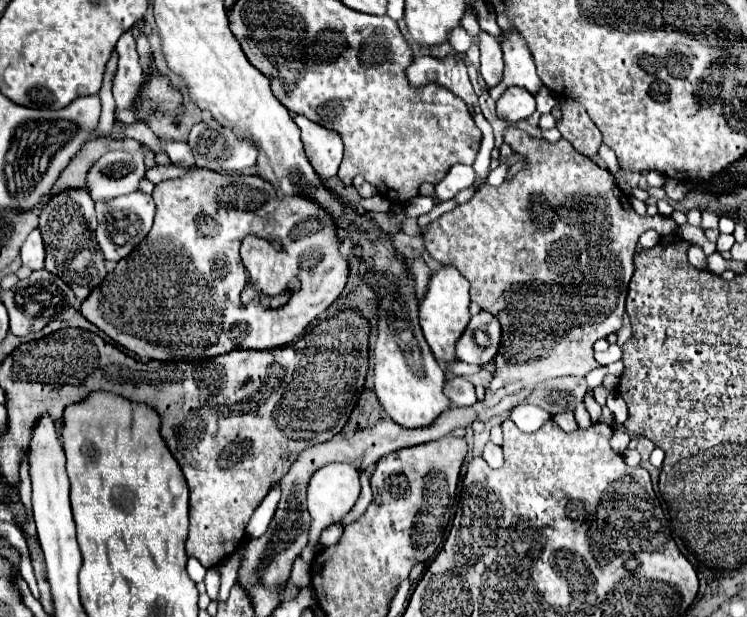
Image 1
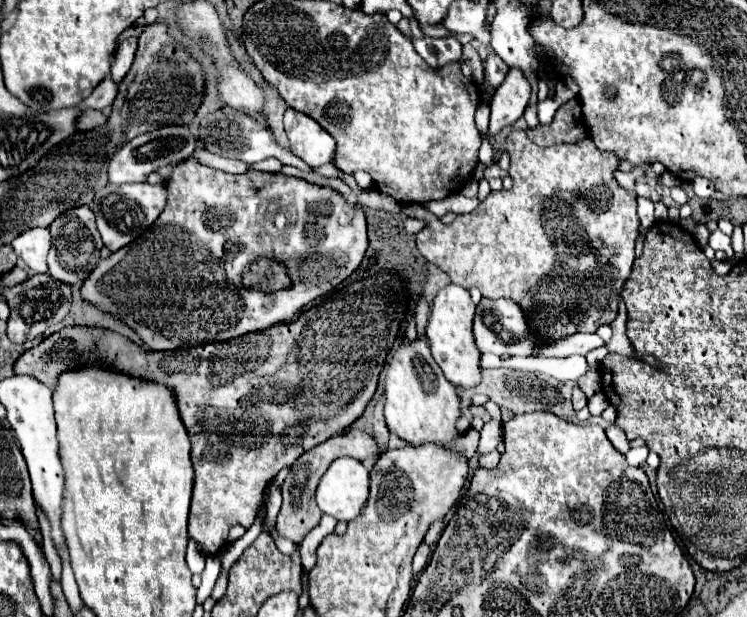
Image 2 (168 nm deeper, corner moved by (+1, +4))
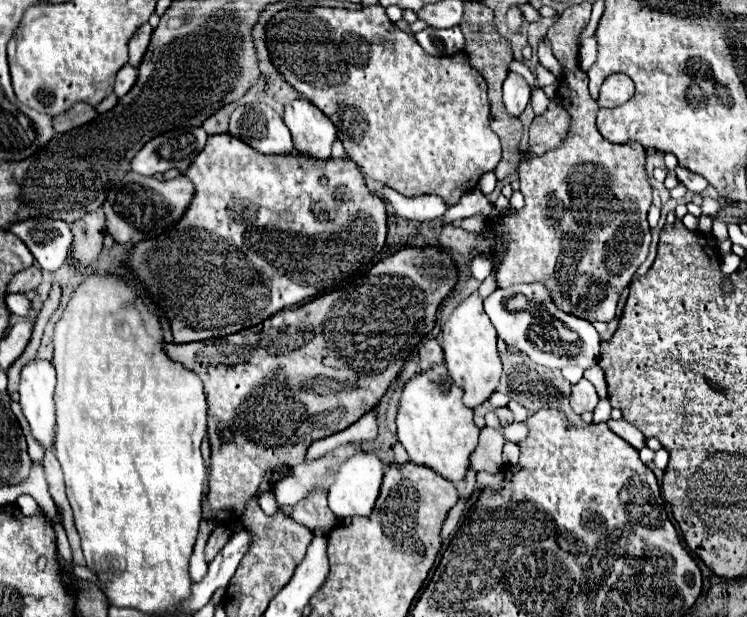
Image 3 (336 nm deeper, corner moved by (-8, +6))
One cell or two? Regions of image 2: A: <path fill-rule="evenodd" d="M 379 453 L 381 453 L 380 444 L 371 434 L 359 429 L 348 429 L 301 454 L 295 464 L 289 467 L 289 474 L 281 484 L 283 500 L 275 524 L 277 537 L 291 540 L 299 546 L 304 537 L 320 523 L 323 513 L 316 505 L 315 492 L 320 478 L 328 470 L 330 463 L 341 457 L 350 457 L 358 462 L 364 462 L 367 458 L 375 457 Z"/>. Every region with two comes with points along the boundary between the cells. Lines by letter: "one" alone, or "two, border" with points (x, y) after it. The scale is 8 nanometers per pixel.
A: one

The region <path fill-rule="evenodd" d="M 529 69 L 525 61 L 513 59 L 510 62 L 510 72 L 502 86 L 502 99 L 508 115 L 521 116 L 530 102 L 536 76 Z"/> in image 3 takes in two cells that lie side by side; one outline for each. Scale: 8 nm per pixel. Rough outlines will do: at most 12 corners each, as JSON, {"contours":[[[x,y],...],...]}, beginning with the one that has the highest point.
{"contours":[[[513,59],[509,71],[515,72],[533,86],[536,76],[525,61]],[[508,72],[502,99],[508,115],[519,117],[532,95],[526,78]]]}

